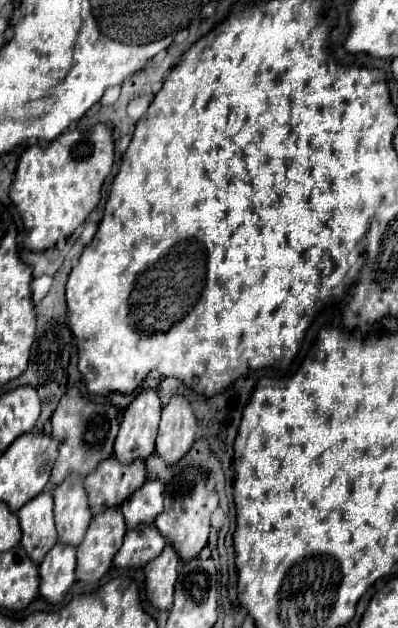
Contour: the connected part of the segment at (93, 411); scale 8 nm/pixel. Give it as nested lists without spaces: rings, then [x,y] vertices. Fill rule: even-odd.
[[[69,389],[61,397],[51,417],[51,425],[53,425],[51,437],[59,441],[59,455],[51,473],[53,485],[59,485],[69,475],[87,477],[87,473],[91,473],[91,469],[95,469],[99,461],[105,461],[107,457],[113,455],[113,441],[119,431],[117,417],[119,417],[119,411],[113,405],[97,405],[97,403],[85,401],[77,389]]]

